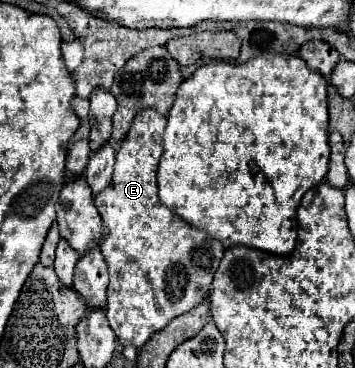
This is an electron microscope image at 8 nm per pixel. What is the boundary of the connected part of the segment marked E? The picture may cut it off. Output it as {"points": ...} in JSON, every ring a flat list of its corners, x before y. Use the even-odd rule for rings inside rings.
{"points":[[156,109,140,111,116,151,110,185,94,197,94,205,108,231,100,247,110,271,106,317,118,341,136,349,174,317,188,313,210,295,214,273,224,255,218,239,188,225,158,199,156,169,162,155,164,127,166,115]]}

